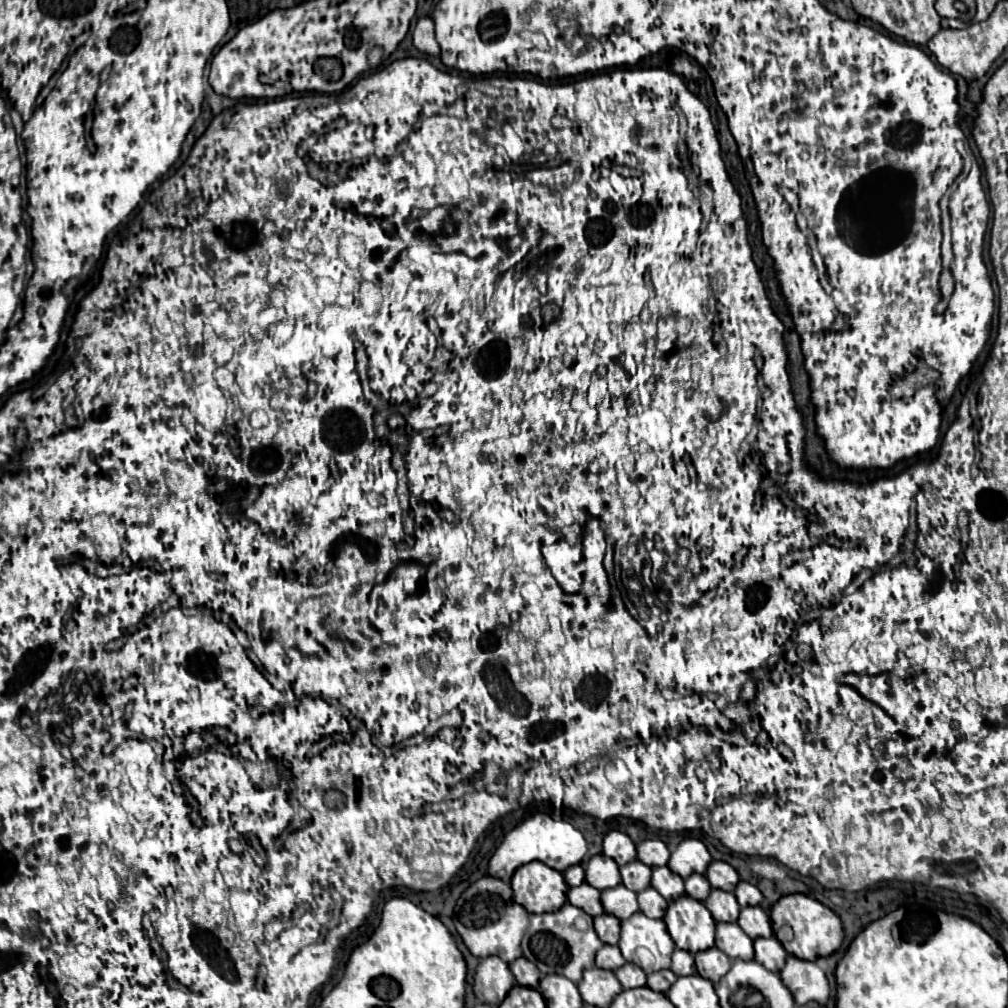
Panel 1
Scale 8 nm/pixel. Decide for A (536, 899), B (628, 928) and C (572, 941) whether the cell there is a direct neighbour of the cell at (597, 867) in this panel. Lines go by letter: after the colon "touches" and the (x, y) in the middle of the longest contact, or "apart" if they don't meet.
A: apart
B: apart
C: apart

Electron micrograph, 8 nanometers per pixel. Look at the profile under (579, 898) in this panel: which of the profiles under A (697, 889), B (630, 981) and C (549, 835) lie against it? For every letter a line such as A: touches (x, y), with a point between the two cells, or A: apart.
A: apart
B: apart
C: apart

